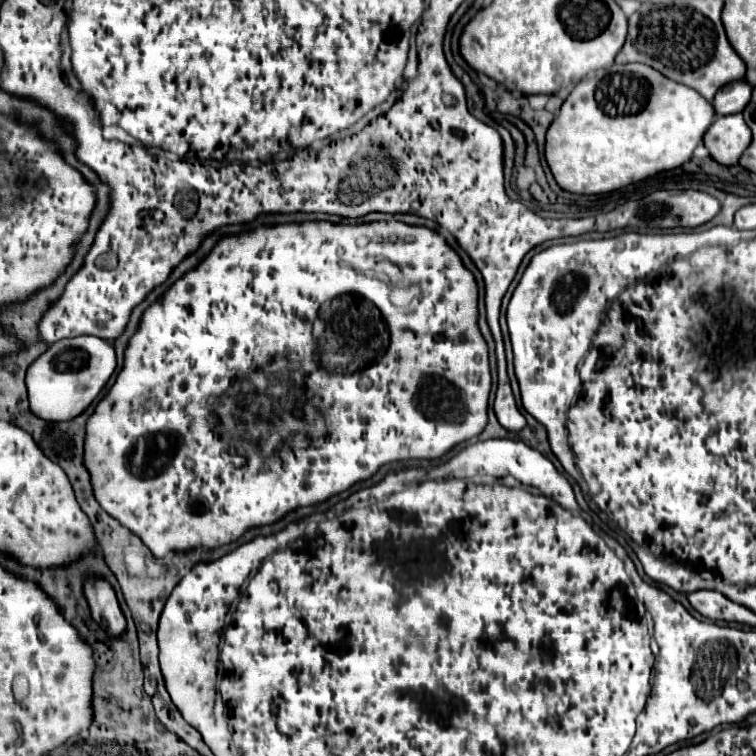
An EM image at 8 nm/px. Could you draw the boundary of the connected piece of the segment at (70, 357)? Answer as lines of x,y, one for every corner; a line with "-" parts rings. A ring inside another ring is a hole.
71,337
51,345
27,371
27,391
33,413
45,421
69,421
81,415
107,385
117,369
117,355
109,341
99,337

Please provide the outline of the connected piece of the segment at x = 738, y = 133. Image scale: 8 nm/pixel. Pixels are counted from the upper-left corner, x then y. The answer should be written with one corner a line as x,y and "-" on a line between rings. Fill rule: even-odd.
741,113
721,115
703,137
711,157
721,165
735,165
751,143
751,129

